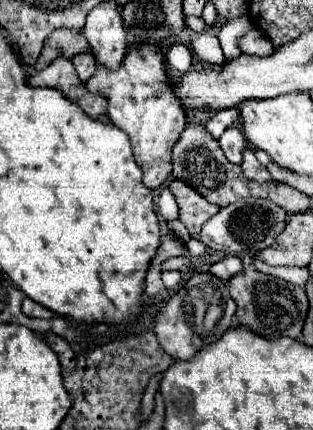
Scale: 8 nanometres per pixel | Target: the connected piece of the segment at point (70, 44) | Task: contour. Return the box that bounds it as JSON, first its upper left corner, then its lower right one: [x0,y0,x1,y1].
[36,29,90,69]

